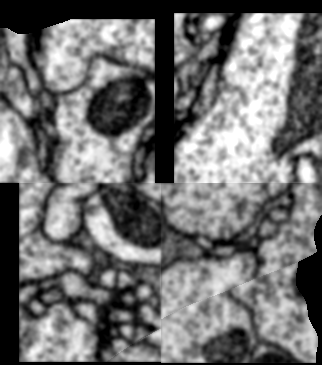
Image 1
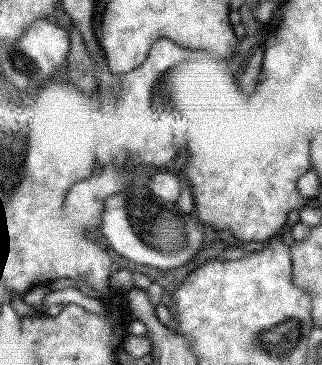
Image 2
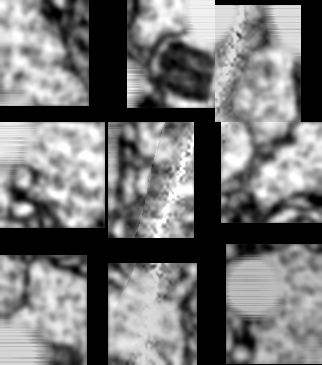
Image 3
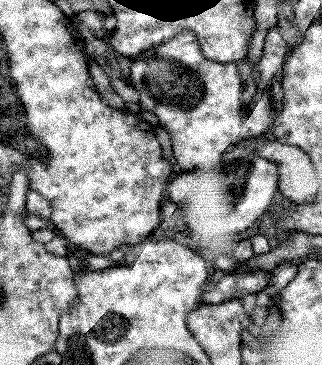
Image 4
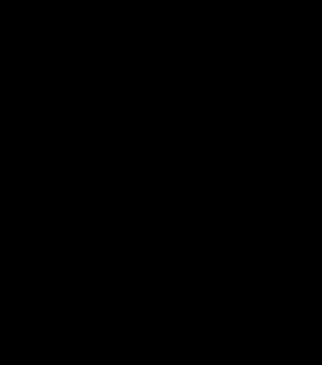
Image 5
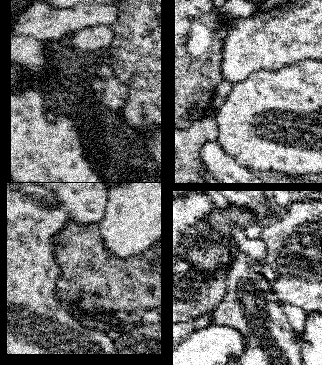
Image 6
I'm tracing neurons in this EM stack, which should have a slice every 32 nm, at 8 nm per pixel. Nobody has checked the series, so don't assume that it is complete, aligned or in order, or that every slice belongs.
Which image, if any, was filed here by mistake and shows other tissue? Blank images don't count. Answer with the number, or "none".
6

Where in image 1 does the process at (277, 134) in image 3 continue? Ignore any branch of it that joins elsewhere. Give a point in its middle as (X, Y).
(62, 219)

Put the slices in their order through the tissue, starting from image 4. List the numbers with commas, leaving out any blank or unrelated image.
4, 1, 2, 3

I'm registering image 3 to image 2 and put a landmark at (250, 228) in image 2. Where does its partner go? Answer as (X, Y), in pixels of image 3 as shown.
(83, 218)

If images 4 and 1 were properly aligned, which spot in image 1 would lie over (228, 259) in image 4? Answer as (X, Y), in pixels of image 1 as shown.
(141, 288)

